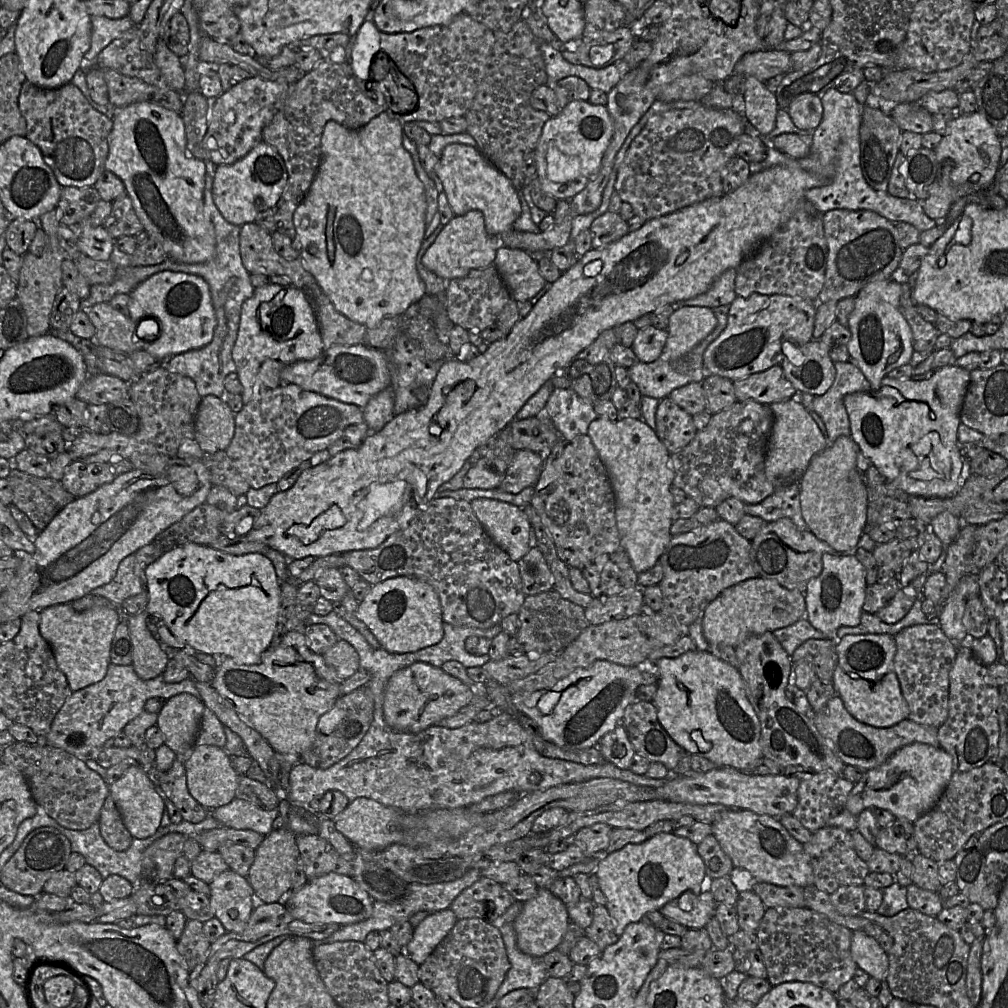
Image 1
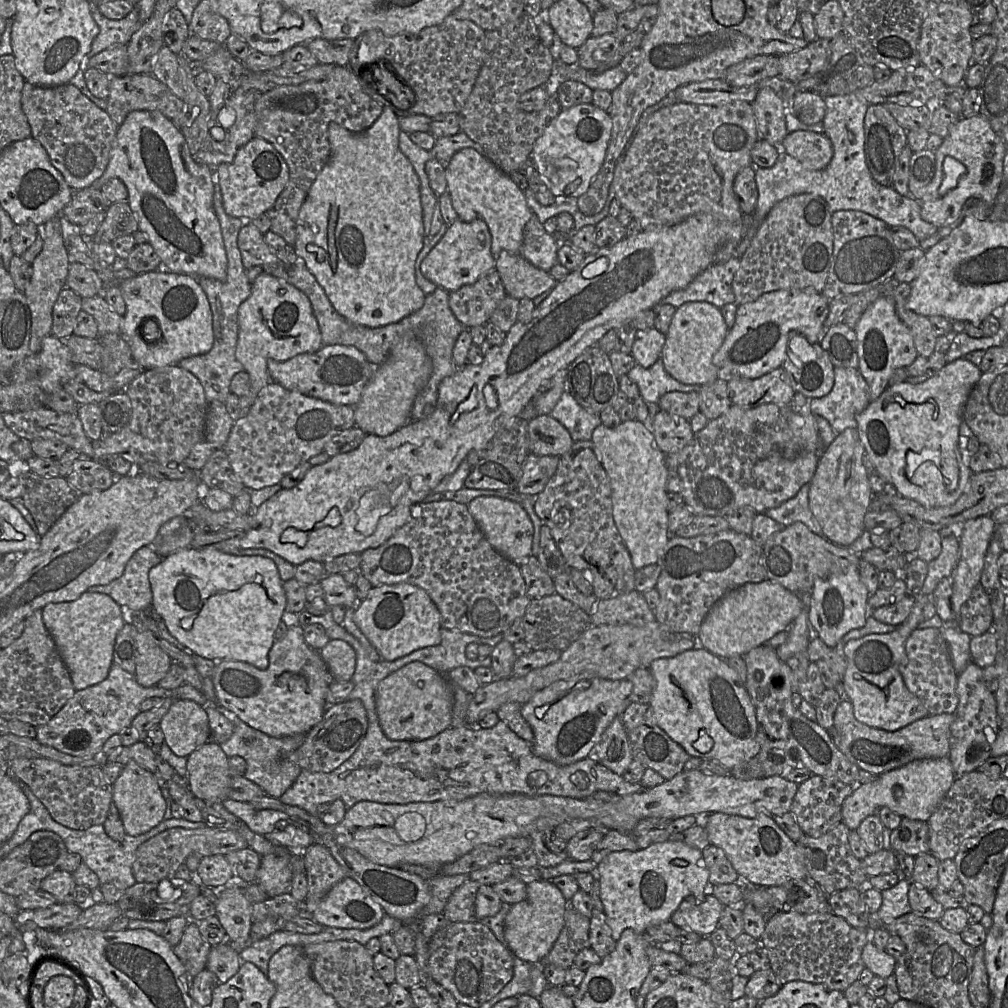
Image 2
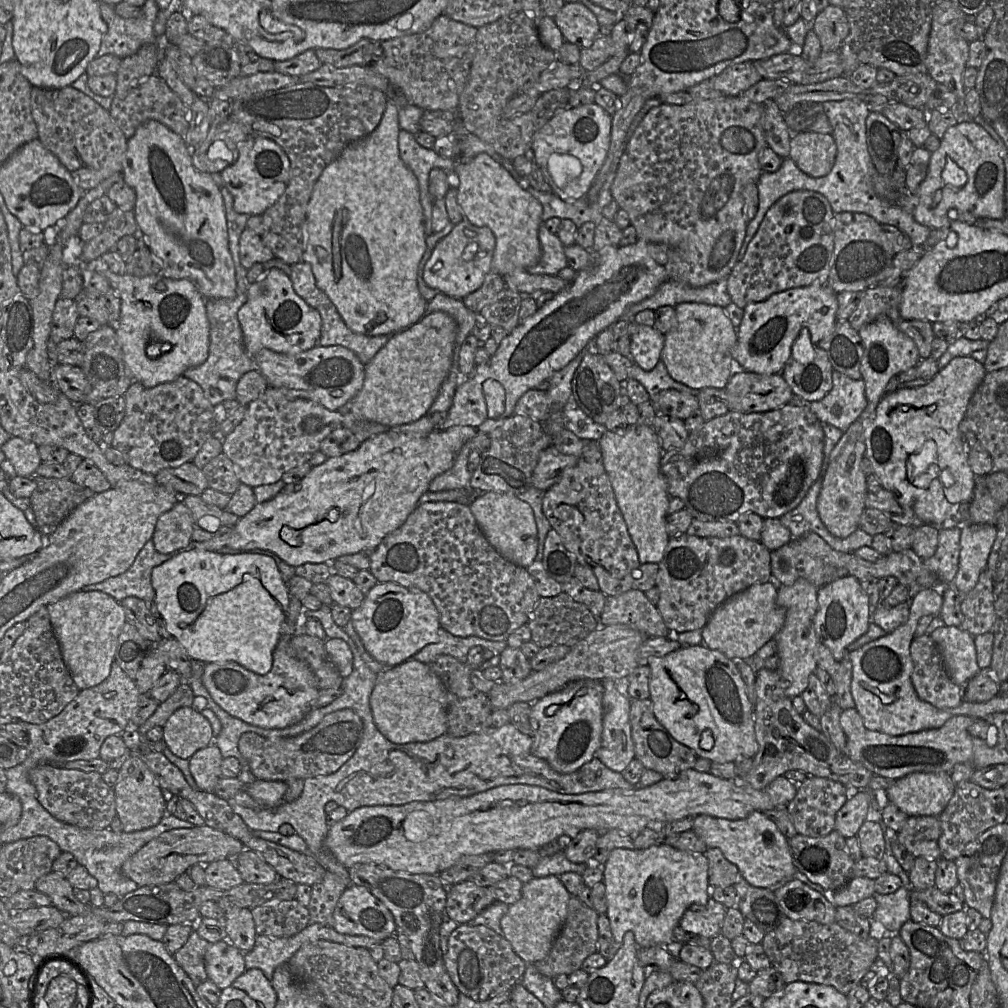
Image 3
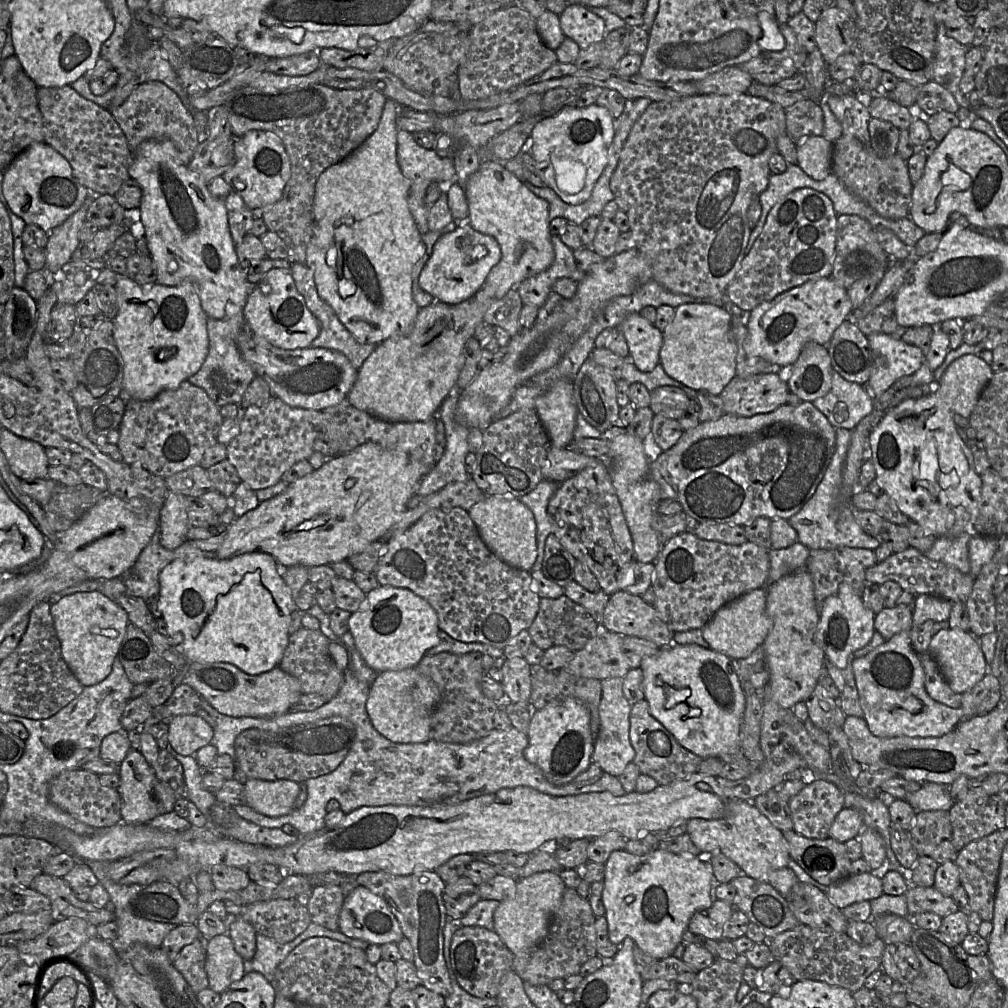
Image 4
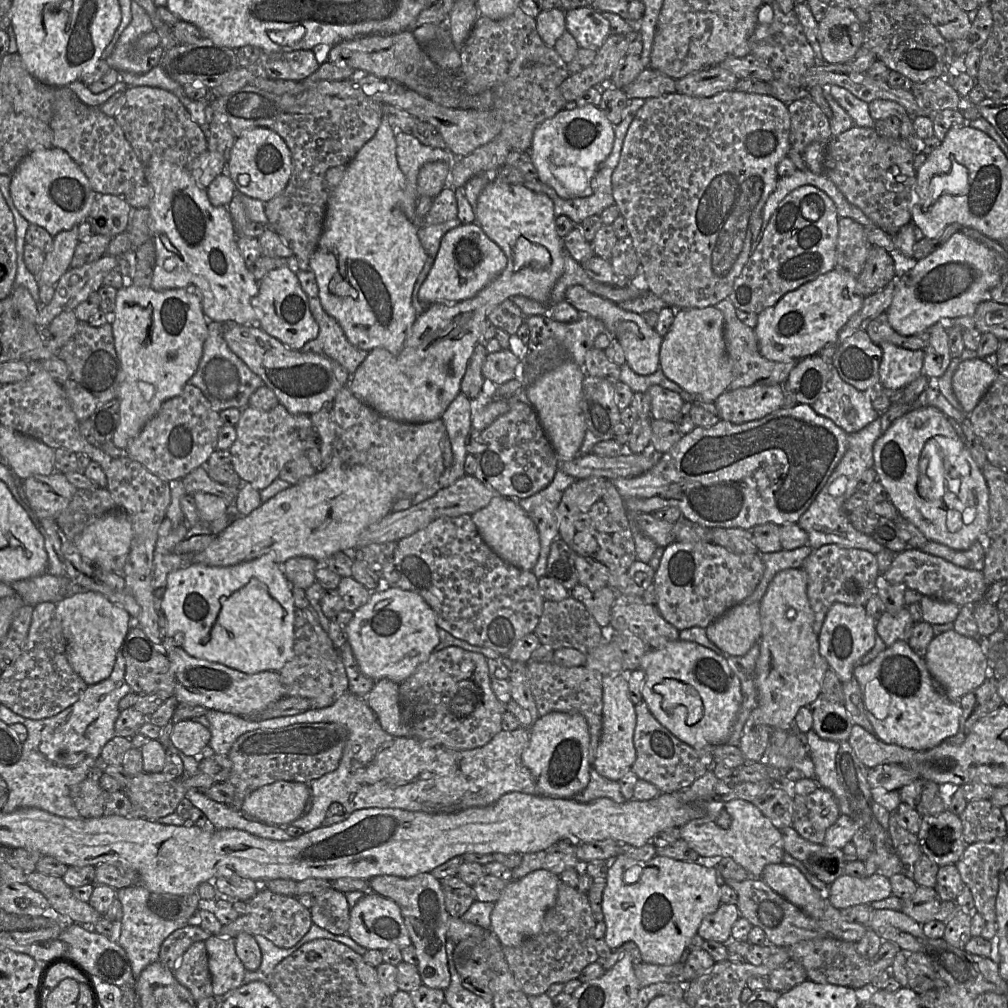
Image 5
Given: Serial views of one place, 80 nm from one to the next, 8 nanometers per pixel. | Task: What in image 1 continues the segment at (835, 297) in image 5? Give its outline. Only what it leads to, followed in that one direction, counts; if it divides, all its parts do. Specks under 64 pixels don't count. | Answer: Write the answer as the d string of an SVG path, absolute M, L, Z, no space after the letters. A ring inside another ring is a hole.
M754 293L747 298L737 296L729 305L728 322L720 335L703 354L703 365L709 375L738 381L752 374L781 365L783 341L806 344L813 339L816 304L800 297Z

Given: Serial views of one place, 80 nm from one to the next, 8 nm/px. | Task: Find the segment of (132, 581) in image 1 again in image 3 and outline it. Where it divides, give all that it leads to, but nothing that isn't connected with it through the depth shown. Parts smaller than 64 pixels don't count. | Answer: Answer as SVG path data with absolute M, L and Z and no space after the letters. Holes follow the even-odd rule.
M150 539L139 551L133 564L124 573L106 579L102 582L84 586L81 591L102 591L109 594L118 602L122 599L135 596L143 599L148 605L154 602L155 590L151 583L151 573L154 567L181 551L169 554L159 553Z

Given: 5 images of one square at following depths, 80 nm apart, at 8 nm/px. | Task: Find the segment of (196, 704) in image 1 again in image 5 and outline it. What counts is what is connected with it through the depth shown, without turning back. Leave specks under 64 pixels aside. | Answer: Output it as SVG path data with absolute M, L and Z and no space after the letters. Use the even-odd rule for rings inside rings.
M192 719L181 720L173 726L171 743L187 756L198 756L209 745L211 732Z

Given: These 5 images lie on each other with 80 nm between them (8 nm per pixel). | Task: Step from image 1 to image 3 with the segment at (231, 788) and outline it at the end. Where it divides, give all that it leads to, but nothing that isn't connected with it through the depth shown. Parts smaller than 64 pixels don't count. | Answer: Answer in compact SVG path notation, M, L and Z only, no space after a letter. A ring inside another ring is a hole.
M215 744L198 750L189 758L189 769L197 788L203 792L214 793L221 775L223 757Z

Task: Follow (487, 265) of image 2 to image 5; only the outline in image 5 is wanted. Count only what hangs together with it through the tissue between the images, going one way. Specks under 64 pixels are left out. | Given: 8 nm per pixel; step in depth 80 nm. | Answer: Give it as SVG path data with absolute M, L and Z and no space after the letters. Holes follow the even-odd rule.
M477 223L460 225L443 236L433 266L419 289L418 298L428 304L455 304L472 298L499 276L506 265L507 257L503 250Z

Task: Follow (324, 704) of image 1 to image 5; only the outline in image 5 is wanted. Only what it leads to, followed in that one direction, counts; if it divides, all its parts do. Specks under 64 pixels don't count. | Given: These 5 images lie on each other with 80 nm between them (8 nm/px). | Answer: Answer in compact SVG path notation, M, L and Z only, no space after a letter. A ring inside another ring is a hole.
M174 647L167 652L174 681L174 696L178 703L201 705L237 716L254 716L272 703L287 696L279 672L263 671L247 674L221 663L189 655L182 647Z

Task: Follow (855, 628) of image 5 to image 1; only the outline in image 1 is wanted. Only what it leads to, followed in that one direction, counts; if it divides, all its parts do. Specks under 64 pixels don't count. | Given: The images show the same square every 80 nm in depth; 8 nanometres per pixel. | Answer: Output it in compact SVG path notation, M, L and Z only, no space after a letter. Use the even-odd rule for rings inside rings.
M855 554L822 556L823 569L819 576L809 580L805 595L806 620L827 639L835 637L841 626L859 625L866 593L865 569Z

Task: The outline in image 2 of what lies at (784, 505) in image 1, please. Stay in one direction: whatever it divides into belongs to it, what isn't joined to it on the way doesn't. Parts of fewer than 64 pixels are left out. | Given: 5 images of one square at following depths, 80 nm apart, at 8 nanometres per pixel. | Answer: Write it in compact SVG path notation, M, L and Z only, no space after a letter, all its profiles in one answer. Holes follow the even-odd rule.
M809 483L799 492L776 508L768 509L764 514L783 526L801 522L818 536L824 537L822 528L809 508Z

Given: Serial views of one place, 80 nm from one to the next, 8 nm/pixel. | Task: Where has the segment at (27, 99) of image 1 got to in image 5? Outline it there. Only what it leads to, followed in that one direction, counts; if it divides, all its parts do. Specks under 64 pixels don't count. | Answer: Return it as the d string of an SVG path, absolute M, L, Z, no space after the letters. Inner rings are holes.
M68 86L57 89L54 112L49 122L53 147L66 151L87 177L97 195L124 197L137 185L145 182L145 166L138 159L114 117L107 116L98 107L82 103Z

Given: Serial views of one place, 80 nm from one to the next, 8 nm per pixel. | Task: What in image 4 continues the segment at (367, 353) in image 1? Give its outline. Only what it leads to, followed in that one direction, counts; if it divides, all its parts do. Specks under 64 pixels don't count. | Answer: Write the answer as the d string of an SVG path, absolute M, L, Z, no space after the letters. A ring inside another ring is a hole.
M246 323L244 332L237 339L237 346L255 375L267 382L273 396L291 407L322 411L334 406L347 397L357 378L358 370L340 352L327 348L277 348L250 332Z

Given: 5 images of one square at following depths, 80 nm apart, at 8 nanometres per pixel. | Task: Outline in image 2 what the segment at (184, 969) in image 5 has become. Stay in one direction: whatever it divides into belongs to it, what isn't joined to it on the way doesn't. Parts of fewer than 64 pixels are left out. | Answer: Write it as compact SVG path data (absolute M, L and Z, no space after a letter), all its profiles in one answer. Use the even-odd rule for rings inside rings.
M190 920L180 942L173 950L188 973L194 977L206 968L211 947L202 937L197 922Z

